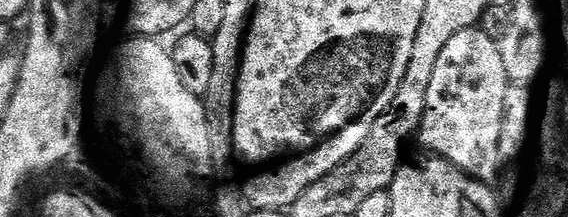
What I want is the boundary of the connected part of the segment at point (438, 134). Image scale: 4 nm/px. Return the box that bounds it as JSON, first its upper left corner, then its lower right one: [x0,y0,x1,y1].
[418,27,510,183]

